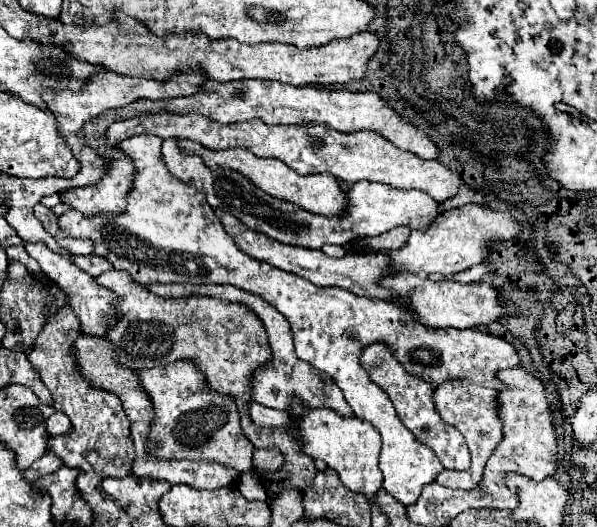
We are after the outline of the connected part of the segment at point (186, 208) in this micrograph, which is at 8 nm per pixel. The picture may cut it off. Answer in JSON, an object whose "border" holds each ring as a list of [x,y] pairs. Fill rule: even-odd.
{"border":[[[135,135],[119,145],[123,153],[131,155],[137,167],[135,185],[129,193],[127,209],[121,215],[101,213],[101,217],[81,217],[81,213],[69,211],[59,217],[61,229],[71,237],[93,239],[95,255],[107,257],[115,269],[129,271],[141,285],[149,285],[149,281],[193,285],[227,283],[257,293],[289,321],[297,357],[333,377],[333,383],[339,385],[353,413],[359,377],[355,377],[357,369],[351,377],[345,377],[345,365],[351,363],[357,367],[359,353],[375,341],[385,343],[389,349],[393,347],[395,357],[409,373],[433,385],[441,385],[447,379],[467,379],[501,391],[505,383],[497,379],[497,371],[521,365],[517,349],[491,333],[425,327],[413,317],[413,311],[401,303],[357,297],[341,287],[317,287],[299,275],[291,275],[245,255],[237,249],[233,237],[223,229],[205,201],[205,191],[167,171],[161,143],[163,139],[157,135]]]}

